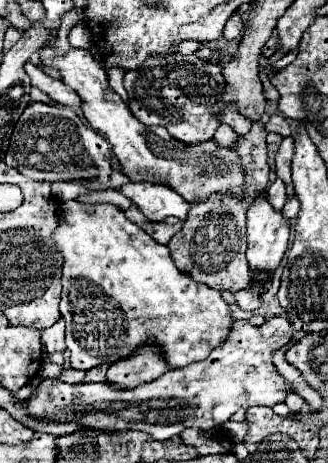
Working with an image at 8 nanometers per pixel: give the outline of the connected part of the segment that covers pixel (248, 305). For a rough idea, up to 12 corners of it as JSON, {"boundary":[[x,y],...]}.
{"boundary":[[253,285],[235,293],[237,305],[243,311],[261,307],[261,289]]}

